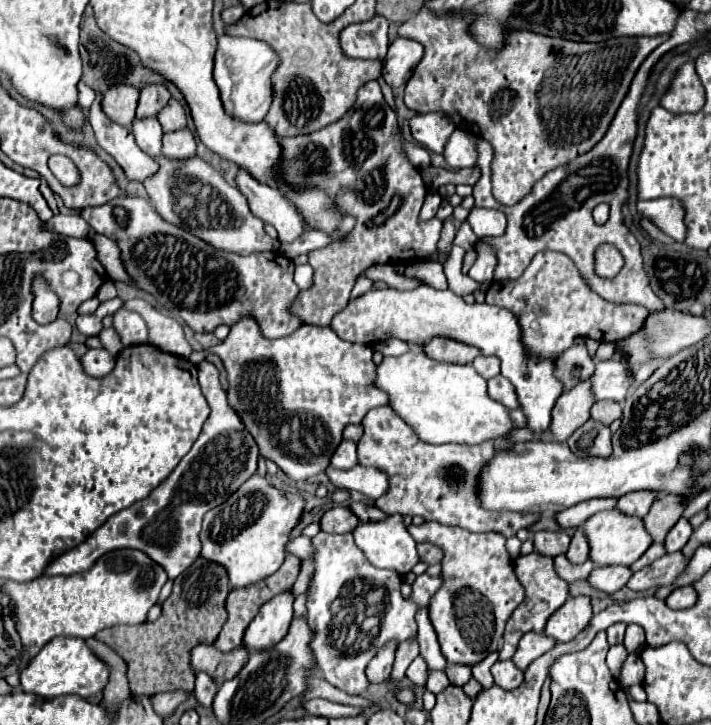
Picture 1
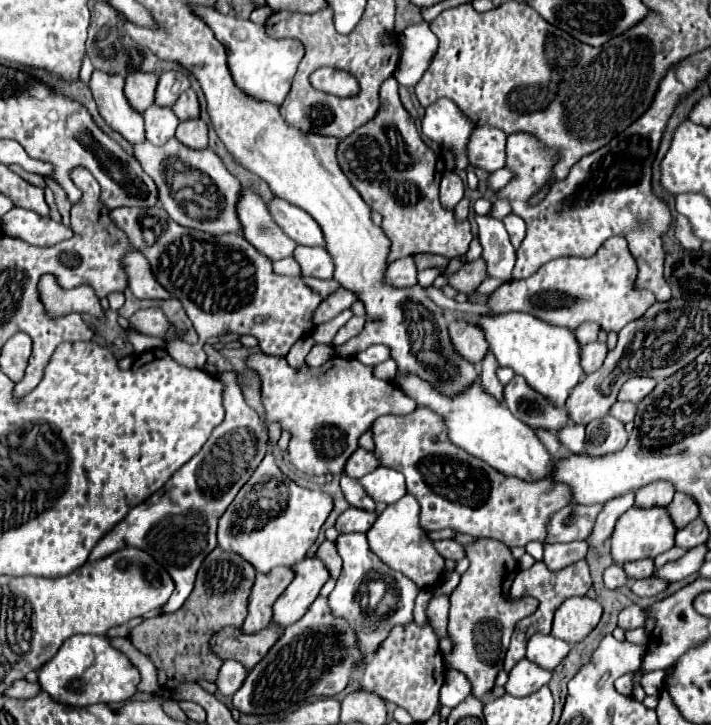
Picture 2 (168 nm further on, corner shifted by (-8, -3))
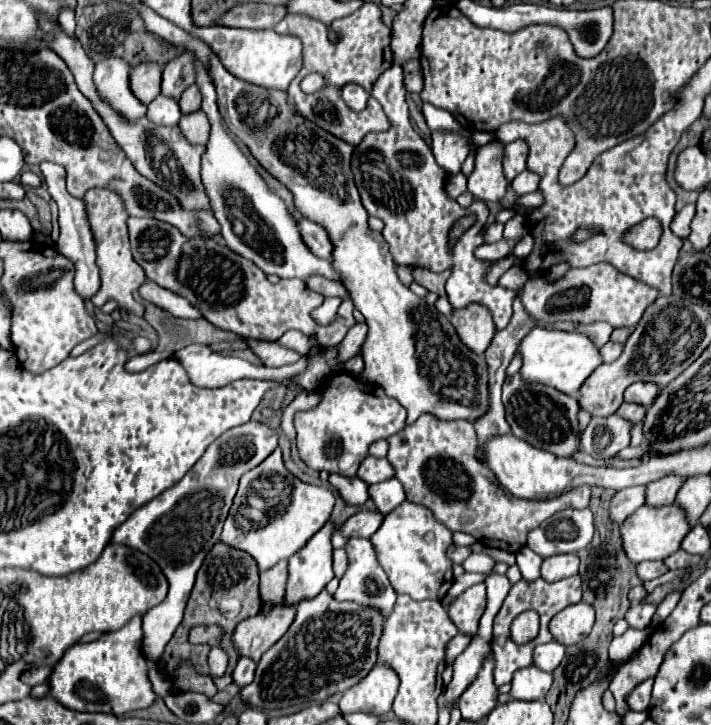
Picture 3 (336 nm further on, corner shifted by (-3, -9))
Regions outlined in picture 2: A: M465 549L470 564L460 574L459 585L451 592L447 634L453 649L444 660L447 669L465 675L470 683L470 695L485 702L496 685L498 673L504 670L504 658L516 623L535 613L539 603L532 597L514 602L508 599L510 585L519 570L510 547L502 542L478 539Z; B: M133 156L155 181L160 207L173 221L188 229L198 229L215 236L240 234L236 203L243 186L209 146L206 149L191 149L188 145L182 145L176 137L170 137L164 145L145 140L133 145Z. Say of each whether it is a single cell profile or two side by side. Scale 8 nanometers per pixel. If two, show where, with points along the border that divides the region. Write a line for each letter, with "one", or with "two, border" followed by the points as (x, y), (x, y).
A: one
B: one

